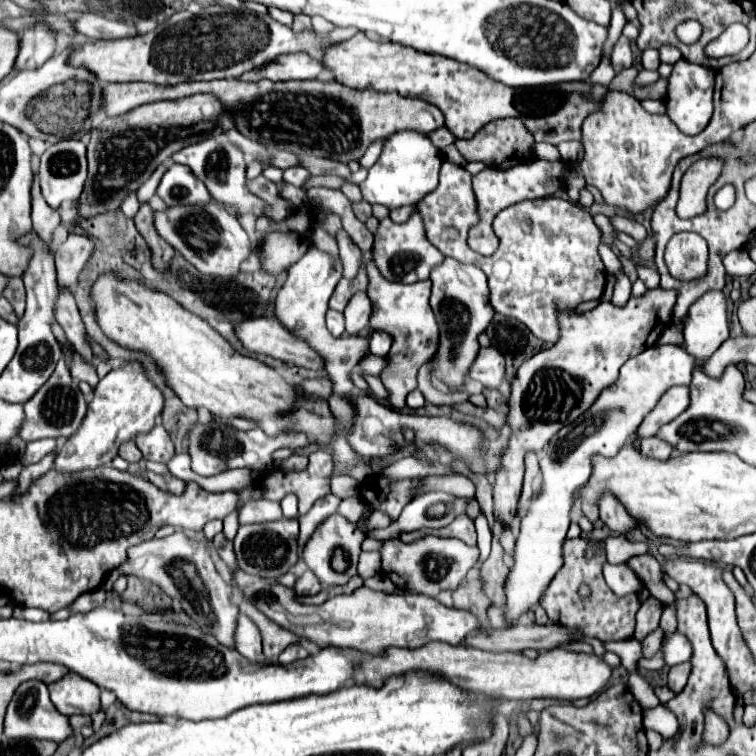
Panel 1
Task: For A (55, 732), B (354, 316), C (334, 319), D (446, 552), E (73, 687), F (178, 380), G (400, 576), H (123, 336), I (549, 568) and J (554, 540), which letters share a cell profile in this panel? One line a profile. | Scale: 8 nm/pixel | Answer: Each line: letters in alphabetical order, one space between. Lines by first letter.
A
B
C
D G
E
F H
I J

